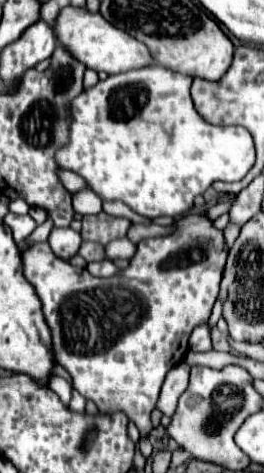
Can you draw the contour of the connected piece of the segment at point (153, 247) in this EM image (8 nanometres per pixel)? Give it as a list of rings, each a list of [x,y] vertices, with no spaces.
[[[185,215],[173,225],[175,231],[171,235],[139,241],[129,267],[107,279],[93,277],[87,269],[73,267],[55,257],[49,243],[37,243],[23,251],[25,277],[43,301],[45,321],[53,333],[57,363],[69,371],[73,387],[83,397],[95,401],[101,413],[113,415],[123,411],[137,425],[140,437],[148,436],[153,429],[151,411],[157,405],[167,371],[183,361],[191,331],[203,325],[211,315],[229,251],[223,231],[215,229],[213,221],[205,215]]]

